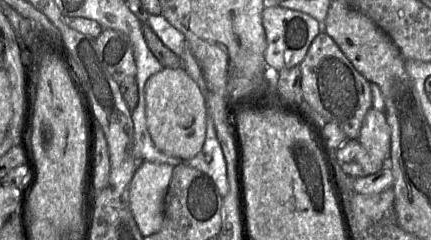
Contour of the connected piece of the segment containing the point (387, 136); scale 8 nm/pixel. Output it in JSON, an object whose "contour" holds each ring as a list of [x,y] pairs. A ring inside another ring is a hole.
{"contour":[[[373,106],[367,112],[358,138],[368,152],[385,163],[389,162],[391,149],[391,128],[384,111]]]}

